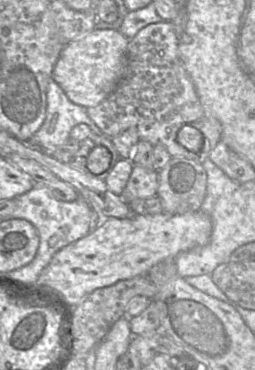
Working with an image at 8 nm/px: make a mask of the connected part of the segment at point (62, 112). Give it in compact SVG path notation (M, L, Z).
M50 79L48 82L46 100L46 118L42 126L30 139L30 145L43 150L46 153L54 153L56 150L62 149L62 146L70 139L72 128L78 124L86 124L95 135L104 134L102 131L99 131L100 129L96 126L93 120L89 118L87 114L88 108L71 102L61 87L53 79Z

